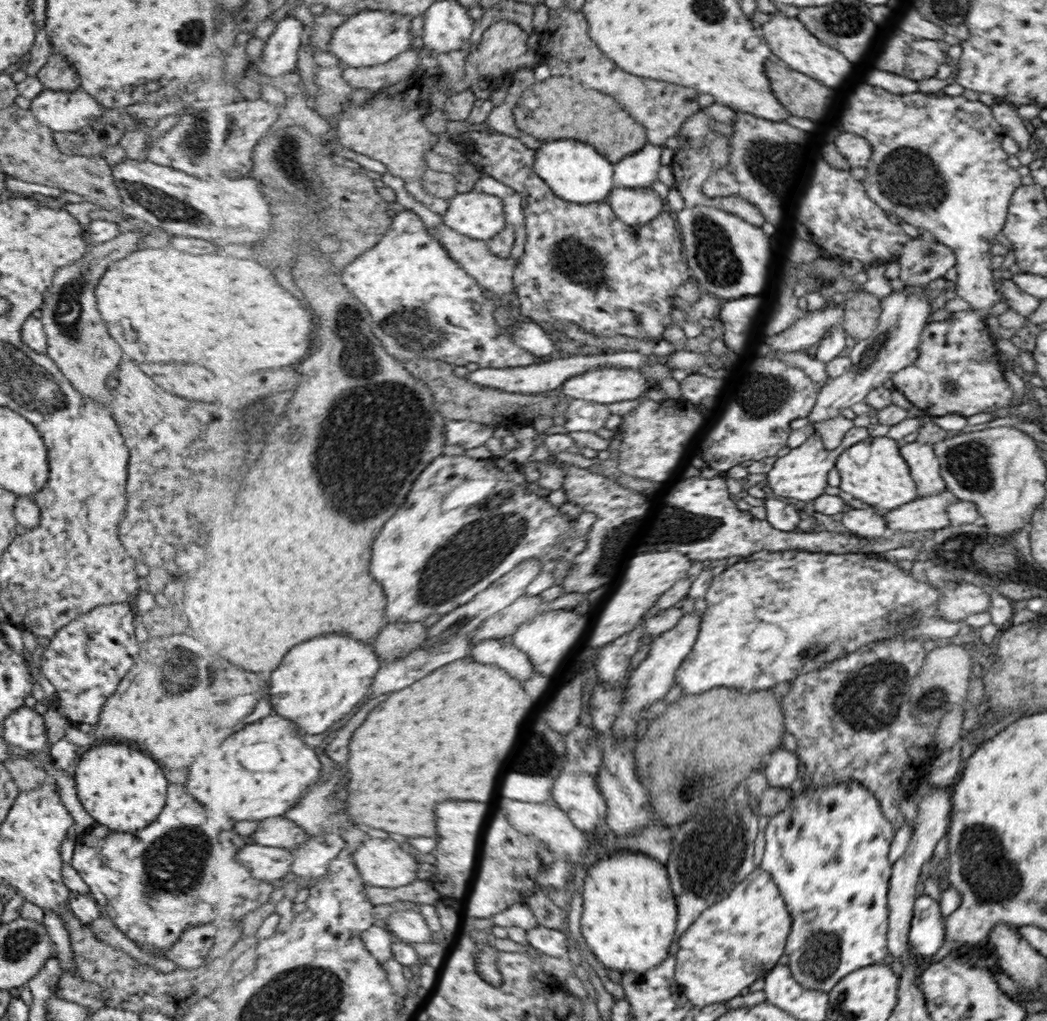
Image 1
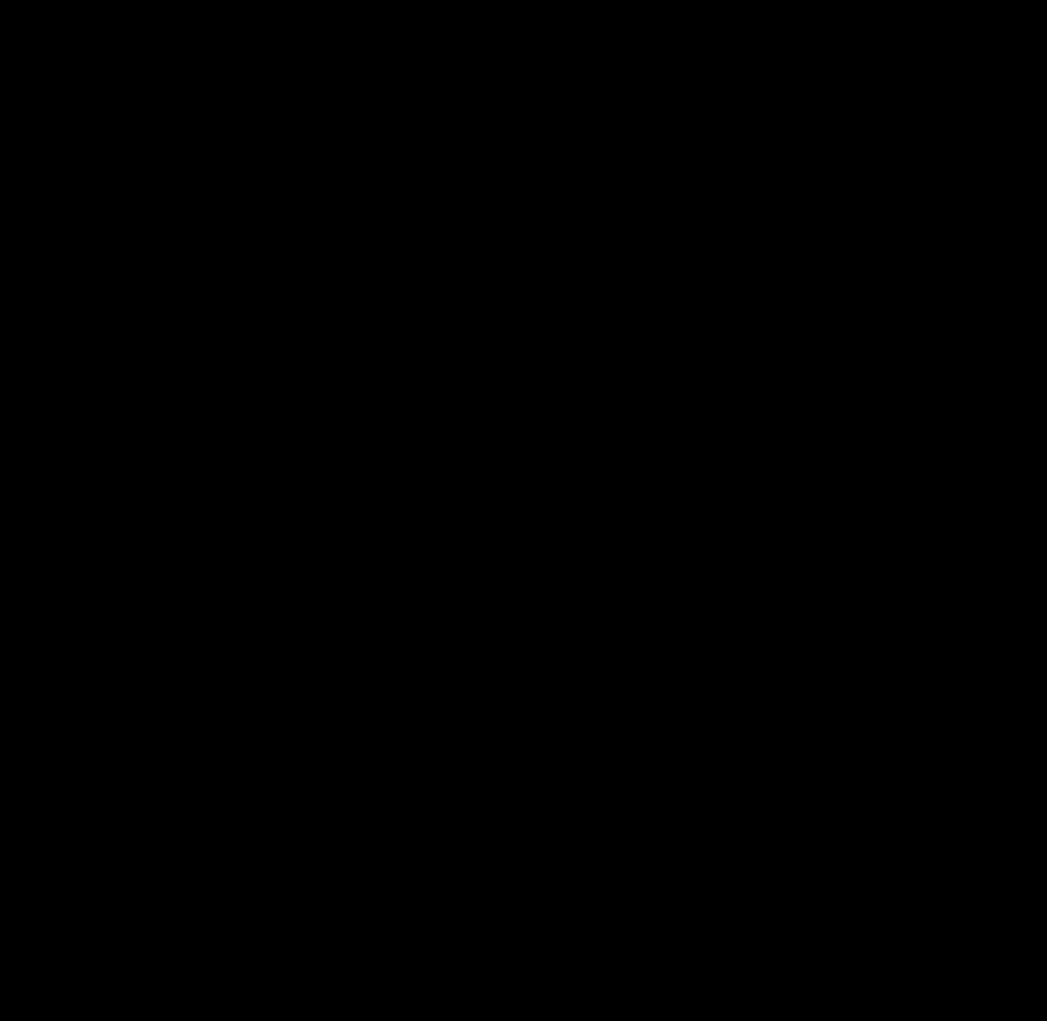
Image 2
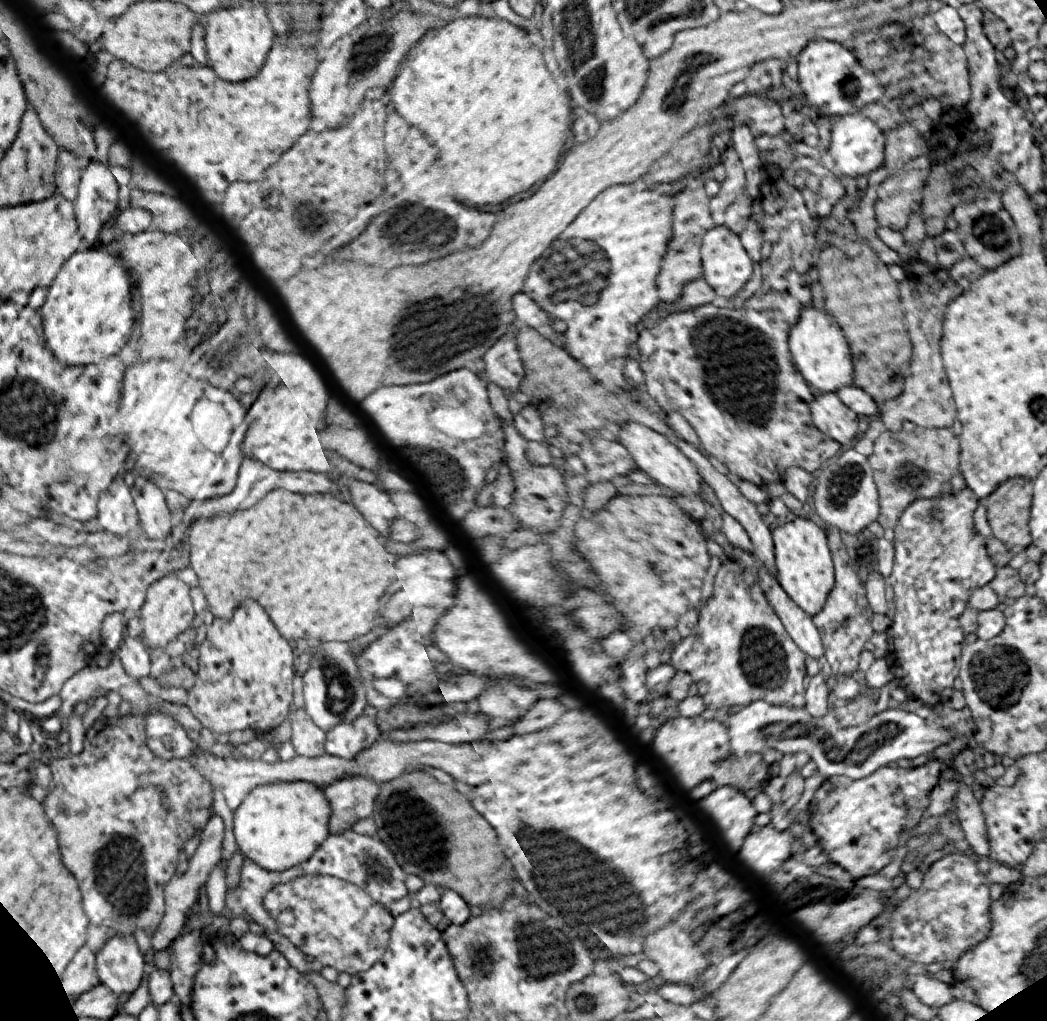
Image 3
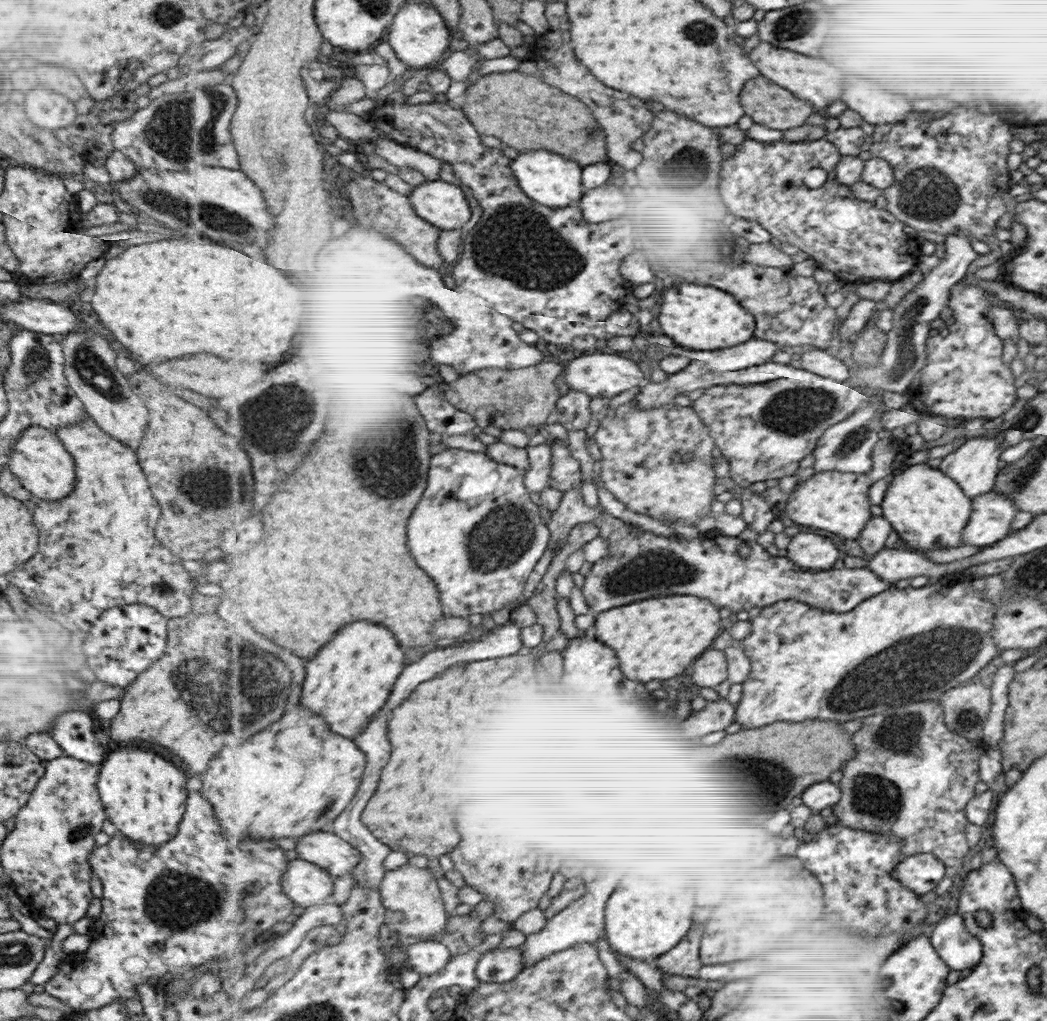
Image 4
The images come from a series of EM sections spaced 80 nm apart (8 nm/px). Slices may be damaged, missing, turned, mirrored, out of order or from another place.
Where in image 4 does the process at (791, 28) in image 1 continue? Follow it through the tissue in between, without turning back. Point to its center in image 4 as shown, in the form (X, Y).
(813, 79)

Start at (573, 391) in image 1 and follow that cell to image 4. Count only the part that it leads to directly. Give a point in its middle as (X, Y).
(607, 374)

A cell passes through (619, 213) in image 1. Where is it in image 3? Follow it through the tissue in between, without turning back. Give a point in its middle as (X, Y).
(838, 422)

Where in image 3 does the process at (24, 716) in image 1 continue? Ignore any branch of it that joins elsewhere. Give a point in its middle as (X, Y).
(97, 196)

